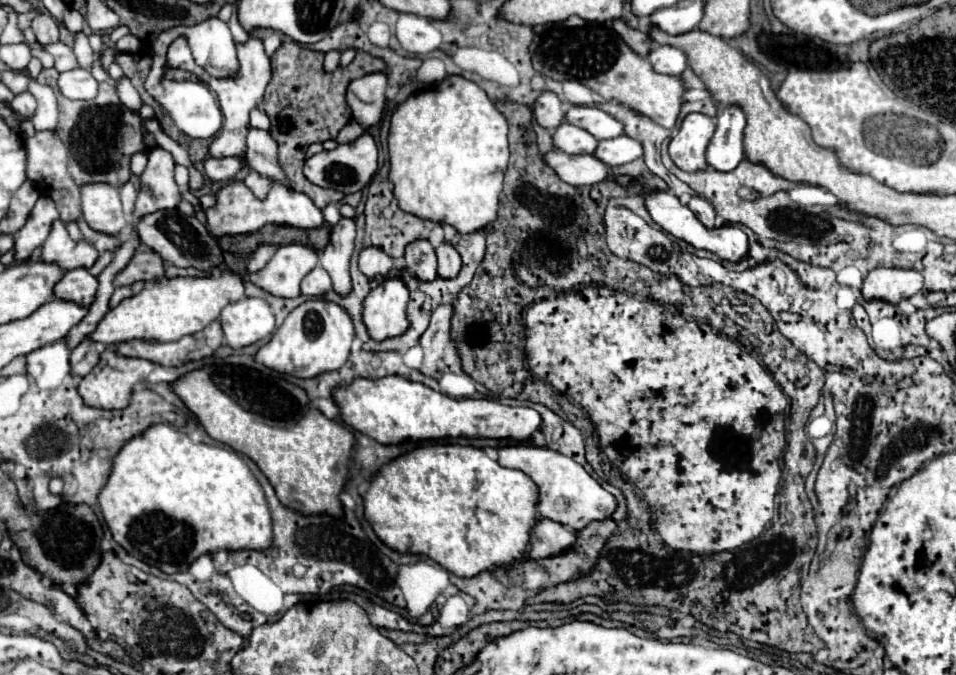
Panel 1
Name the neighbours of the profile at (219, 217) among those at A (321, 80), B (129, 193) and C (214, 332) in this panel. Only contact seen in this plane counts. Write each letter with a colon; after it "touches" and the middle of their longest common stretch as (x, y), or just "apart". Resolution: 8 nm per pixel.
A: touches (306, 195)
B: apart
C: apart

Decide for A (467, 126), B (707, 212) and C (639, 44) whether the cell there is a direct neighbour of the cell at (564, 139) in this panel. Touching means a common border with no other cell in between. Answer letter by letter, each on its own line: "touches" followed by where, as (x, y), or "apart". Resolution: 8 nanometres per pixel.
A: apart
B: apart
C: apart

